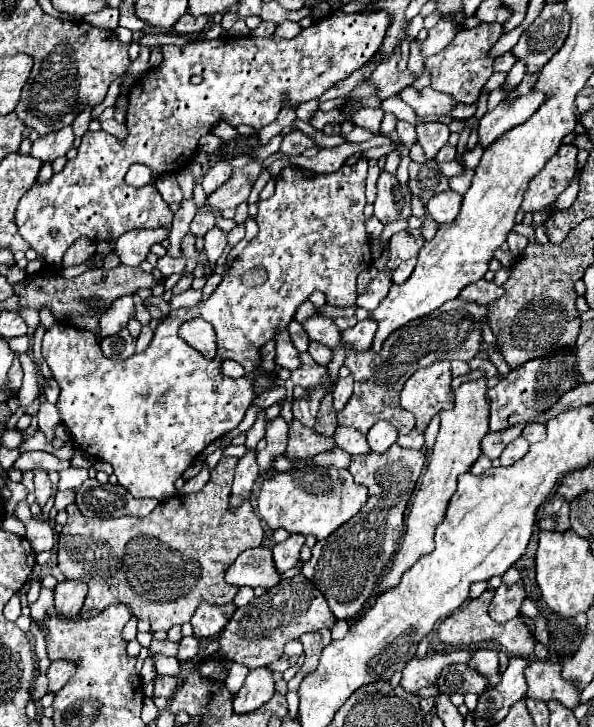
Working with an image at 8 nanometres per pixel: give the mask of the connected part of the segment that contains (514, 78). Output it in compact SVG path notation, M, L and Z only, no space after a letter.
M517 61L517 63L513 65L513 69L509 71L507 83L505 83L503 87L515 87L515 85L519 85L521 79L525 77L525 73L527 73L527 65L525 65L525 61Z

